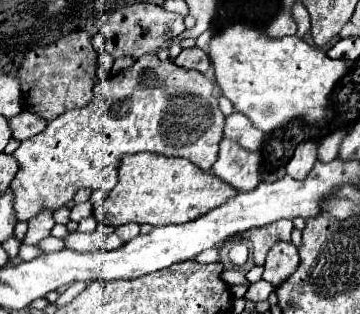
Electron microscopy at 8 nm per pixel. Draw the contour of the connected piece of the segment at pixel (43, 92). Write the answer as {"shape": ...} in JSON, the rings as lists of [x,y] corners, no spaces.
{"shape":[[[72,32],[46,48],[30,50],[18,72],[24,92],[24,110],[34,112],[44,120],[54,120],[66,110],[88,104],[96,84],[96,70],[98,54],[94,52],[92,38],[86,32]]]}

